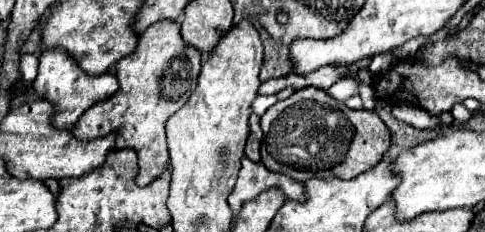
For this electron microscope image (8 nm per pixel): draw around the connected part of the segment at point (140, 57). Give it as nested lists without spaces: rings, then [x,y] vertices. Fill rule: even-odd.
[[[157,22],[139,34],[137,48],[115,64],[119,90],[105,102],[91,106],[71,128],[71,134],[81,142],[115,134],[115,148],[135,148],[141,166],[135,182],[137,186],[147,186],[157,180],[169,164],[165,122],[189,100],[197,86],[199,70],[201,54],[197,54],[193,46],[185,46],[177,22]]]

